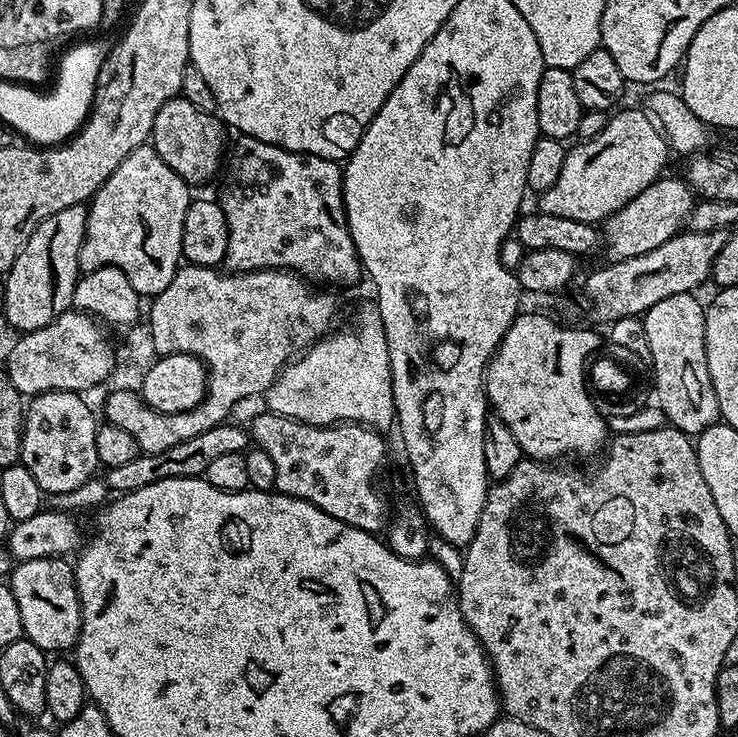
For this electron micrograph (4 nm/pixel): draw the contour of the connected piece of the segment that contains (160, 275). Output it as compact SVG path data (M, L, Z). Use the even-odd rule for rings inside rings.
M152 146L135 148L106 178L106 182L87 205L88 221L80 251L81 273L98 270L102 266L114 266L130 278L134 290L142 298L155 298L170 286L177 268L182 264L182 222L186 222L186 210L190 203L190 186L162 160Z

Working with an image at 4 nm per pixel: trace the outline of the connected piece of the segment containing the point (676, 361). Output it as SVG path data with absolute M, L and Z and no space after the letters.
M687 292L686 294L670 294L670 298L662 298L662 302L654 302L654 306L650 306L650 310L645 312L642 317L644 325L646 326L646 342L650 342L650 354L652 356L650 376L654 381L654 392L656 388L656 398L654 398L655 403L665 412L667 423L671 425L671 427L677 428L679 432L685 432L689 438L699 436L700 433L705 432L711 424L715 424L721 419L718 398L714 394L714 386L712 385L710 370L708 369L708 363L706 362L706 342L704 341L704 314L706 308L703 303L700 305L699 302L695 300L696 298L697 297L691 292Z

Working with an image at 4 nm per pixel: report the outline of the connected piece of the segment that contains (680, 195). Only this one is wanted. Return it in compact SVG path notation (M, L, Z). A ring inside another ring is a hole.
M661 175L649 188L642 190L638 198L630 198L622 210L608 217L602 224L603 247L608 250L609 261L634 258L650 250L658 250L662 242L674 238L689 223L692 208L698 203L688 181L679 175Z

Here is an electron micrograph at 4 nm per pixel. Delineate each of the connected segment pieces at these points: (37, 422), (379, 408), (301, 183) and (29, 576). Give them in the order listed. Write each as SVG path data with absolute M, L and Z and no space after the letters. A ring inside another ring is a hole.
M43 392L41 396L33 396L27 401L24 409L24 429L22 430L22 446L20 447L20 463L34 474L38 486L46 494L66 494L66 490L78 490L87 480L97 475L96 468L101 467L98 458L98 445L95 444L98 416L92 413L90 405L79 392Z
M372 302L362 305L357 310L352 325L342 329L341 332L335 332L317 340L311 348L297 355L276 375L275 382L266 393L267 411L323 428L327 428L330 424L347 422L363 424L365 428L374 428L381 434L387 433L387 428L396 424L396 407L390 374L390 350L386 346L380 309Z
M240 136L237 144L231 145L232 157L226 160L226 167L223 169L224 181L220 184L220 196L218 203L222 214L226 214L226 226L228 227L228 245L224 255L224 264L230 272L257 272L263 268L278 268L297 273L309 281L329 280L332 284L352 284L359 276L362 276L362 265L360 256L354 246L354 238L350 238L350 226L346 218L346 206L344 205L344 173L341 165L335 160L327 160L321 156L311 156L305 152L291 152L285 148L279 148L273 144L267 144L261 140L255 140L249 136Z
M47 556L19 561L10 573L10 587L14 602L18 602L18 614L22 614L22 630L26 639L34 642L34 646L38 646L45 654L64 654L67 648L68 651L75 649L82 626L82 606L76 589L76 573L67 559Z

